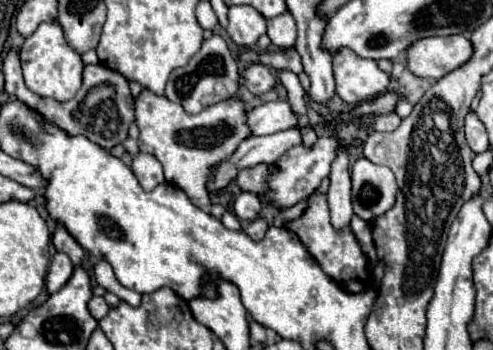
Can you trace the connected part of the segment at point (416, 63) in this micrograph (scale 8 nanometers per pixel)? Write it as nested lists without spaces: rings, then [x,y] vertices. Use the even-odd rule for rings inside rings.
[[[464,35],[426,37],[408,49],[408,69],[426,79],[440,79],[462,67],[474,49]]]

